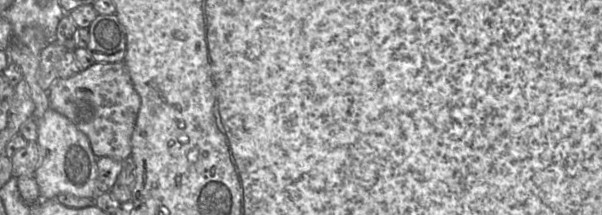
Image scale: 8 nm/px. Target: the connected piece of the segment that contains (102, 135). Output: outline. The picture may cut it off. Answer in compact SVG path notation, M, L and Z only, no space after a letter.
M96 62L70 78L57 79L48 90L50 108L67 117L89 139L97 158L132 159L132 135L141 106L124 62Z

